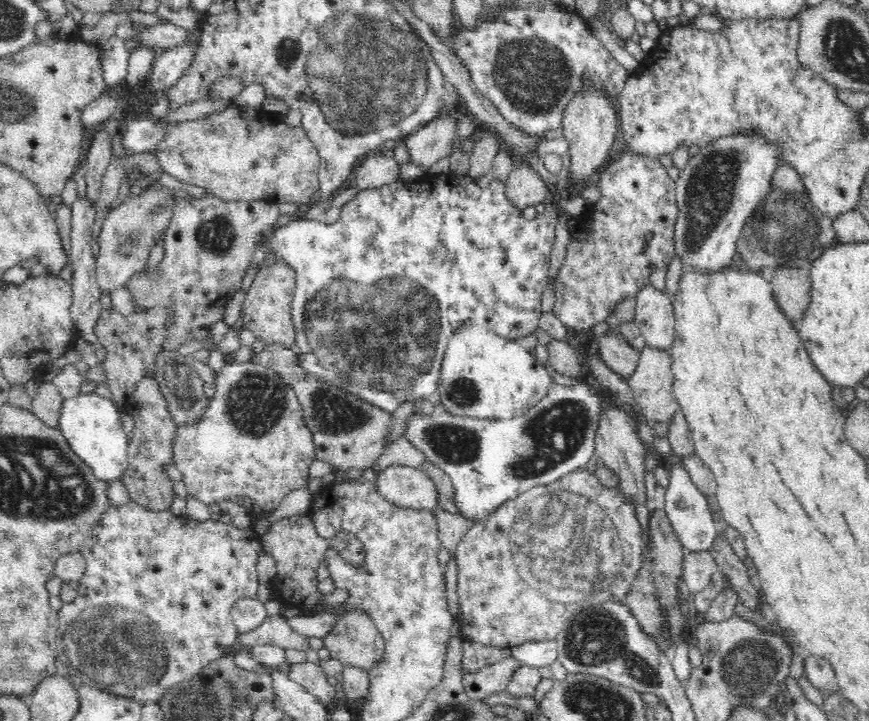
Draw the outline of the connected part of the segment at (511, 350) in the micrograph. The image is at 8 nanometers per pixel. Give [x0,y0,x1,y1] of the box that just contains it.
[436,317,555,418]

